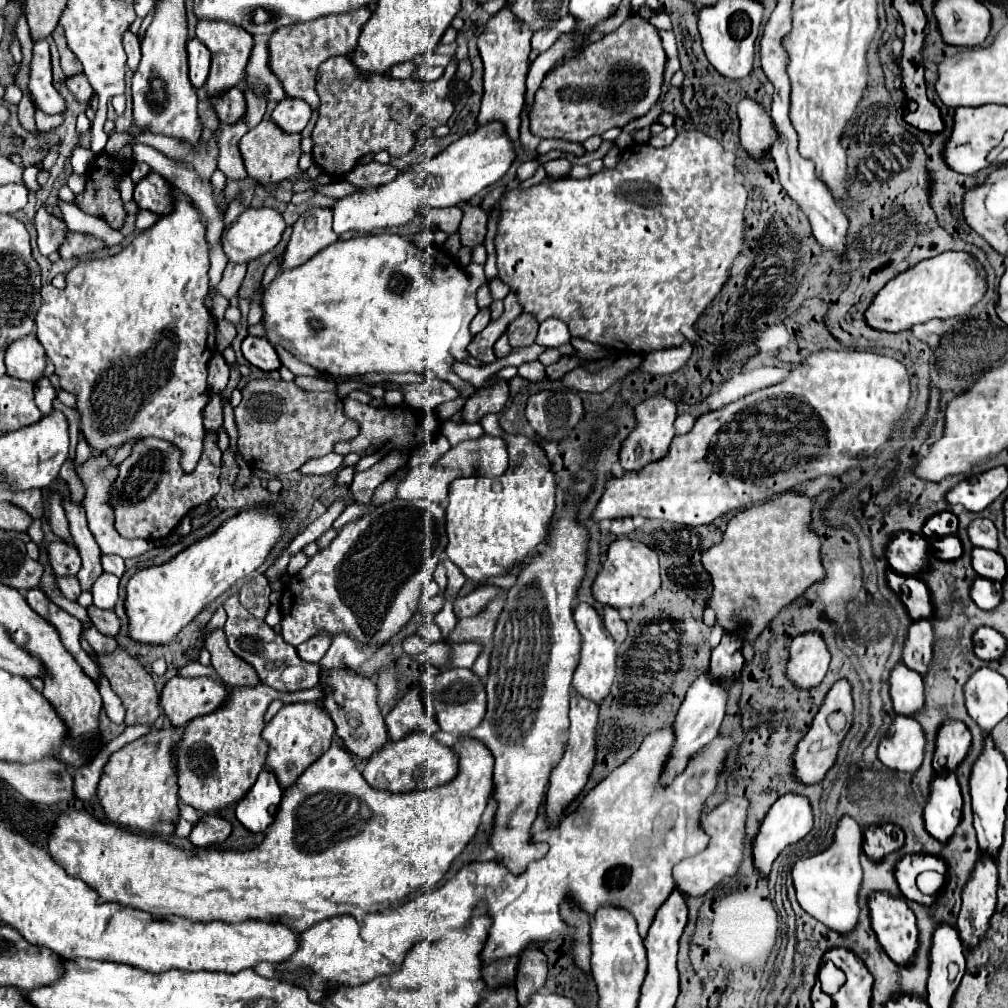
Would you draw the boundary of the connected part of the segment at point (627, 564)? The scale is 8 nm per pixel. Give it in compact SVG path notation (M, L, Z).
M620 537L612 541L612 545L608 547L606 561L602 563L602 569L598 571L596 581L592 585L594 599L602 605L622 609L622 607L640 605L644 599L652 597L658 589L660 589L660 571L658 571L656 553L644 543L628 537Z

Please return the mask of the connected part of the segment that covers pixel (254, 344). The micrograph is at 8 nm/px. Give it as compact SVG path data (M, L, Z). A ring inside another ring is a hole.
M246 337L242 341L242 355L250 365L262 371L274 371L282 365L276 349L264 337Z

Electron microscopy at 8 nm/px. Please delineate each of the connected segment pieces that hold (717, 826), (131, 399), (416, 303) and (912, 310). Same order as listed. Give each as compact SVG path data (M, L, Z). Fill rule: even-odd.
M732 797L732 799L726 799L722 805L718 805L712 811L702 815L702 827L704 827L704 831L708 831L710 843L704 851L696 853L692 857L686 857L684 861L680 861L674 867L672 877L674 877L674 885L678 887L680 893L684 893L684 895L704 895L716 883L720 883L724 877L736 875L736 871L740 869L740 863L742 863L742 851L744 851L746 809L748 809L746 799Z
M176 193L174 201L174 211L170 215L164 215L158 219L154 227L138 235L122 253L114 257L104 257L104 259L94 259L94 261L82 261L78 263L68 275L66 275L66 289L58 291L52 285L44 285L40 295L42 295L42 305L40 311L36 311L36 337L46 349L46 357L54 363L54 373L60 379L60 389L74 393L76 395L76 409L82 415L80 419L80 431L86 439L86 443L96 449L96 451L112 451L122 447L124 443L132 439L144 439L144 437L158 437L164 439L172 445L176 445L182 453L180 467L184 473L192 473L196 469L196 463L202 455L204 447L204 435L206 429L202 425L202 409L210 399L210 391L206 385L206 365L210 357L214 355L214 335L216 335L216 321L210 315L210 311L204 307L204 297L208 295L208 243L206 243L206 227L200 221L198 209L190 203L180 199L182 195Z
M380 233L380 235L362 235L352 237L348 241L336 241L322 249L316 257L306 261L300 267L294 267L292 271L282 271L274 277L274 281L268 285L266 291L262 291L260 307L262 307L262 323L266 327L266 339L272 345L284 347L288 353L292 353L296 359L312 365L320 373L328 375L364 375L364 373L428 373L434 365L450 359L450 345L454 335L458 333L464 313L462 313L462 301L466 297L468 277L458 267L458 263L452 257L446 257L436 261L430 259L426 251L416 249L408 239L394 235L394 233Z
M946 251L942 255L924 259L904 273L890 279L866 309L866 323L876 331L908 331L918 323L930 319L950 319L964 315L986 293L986 277L982 265L968 253Z

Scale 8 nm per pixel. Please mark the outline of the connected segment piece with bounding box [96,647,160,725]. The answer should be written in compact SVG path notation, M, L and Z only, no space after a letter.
M114 649L108 655L96 655L102 673L108 677L112 691L120 697L120 701L126 707L126 725L136 725L136 723L154 723L156 717L160 715L160 707L158 707L158 693L154 689L154 681L152 675L138 663L138 659L130 657L124 649Z

